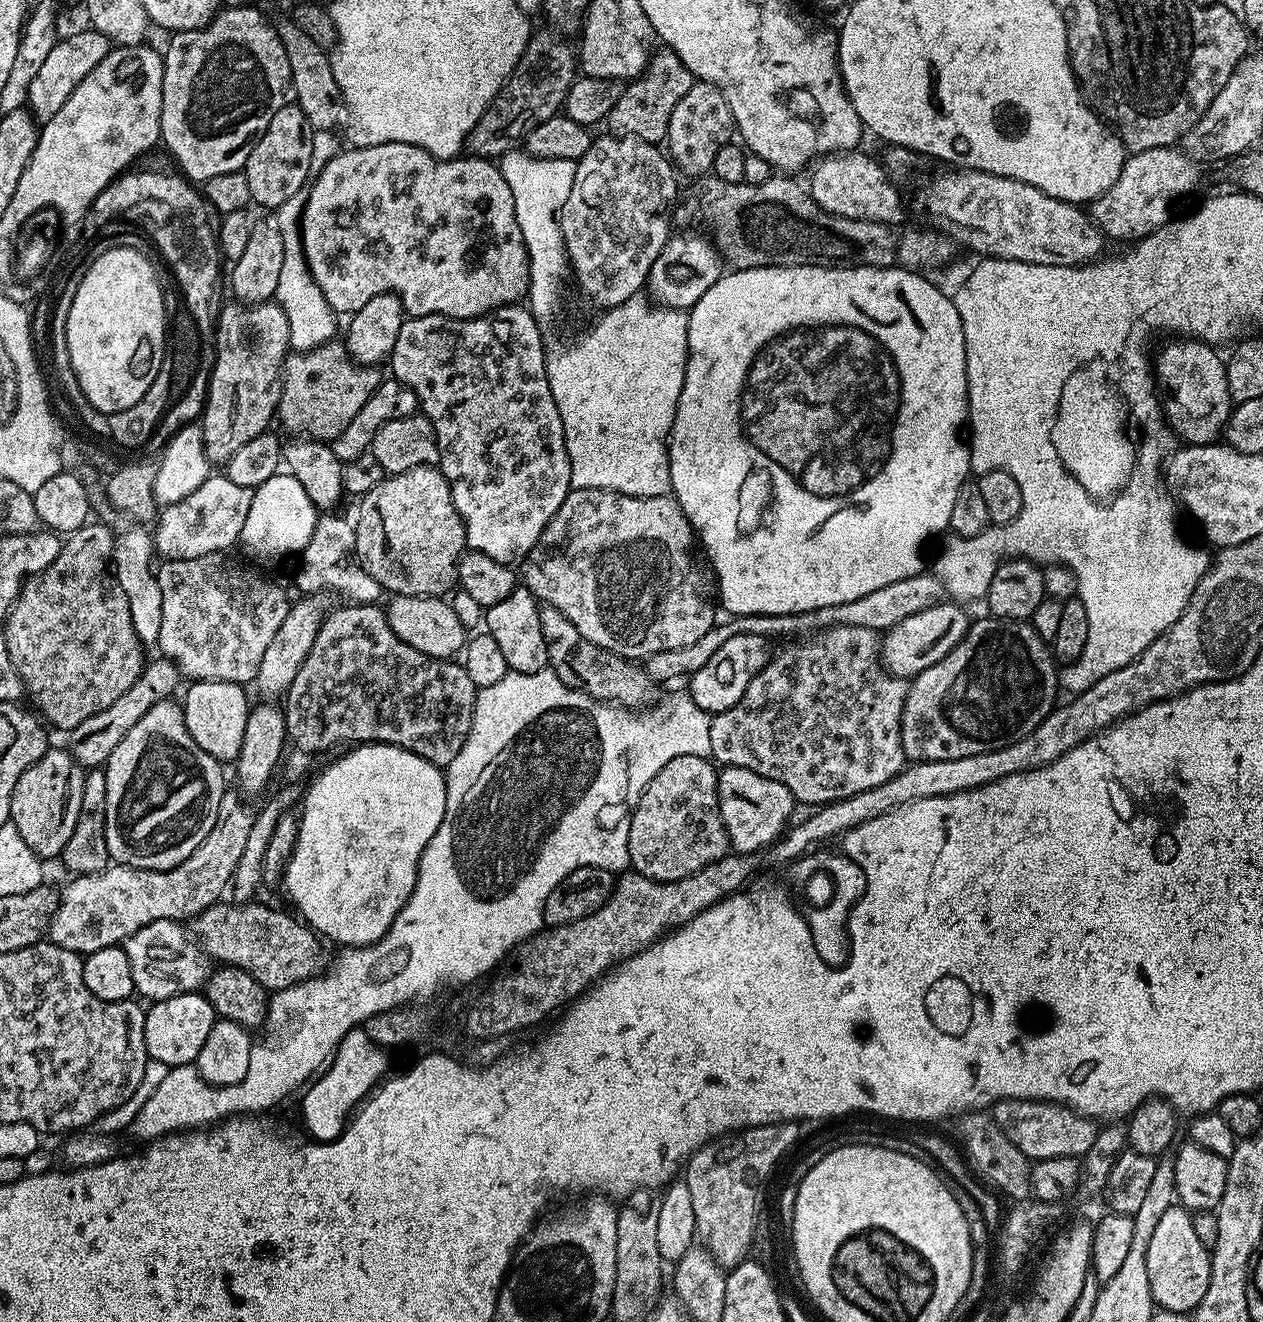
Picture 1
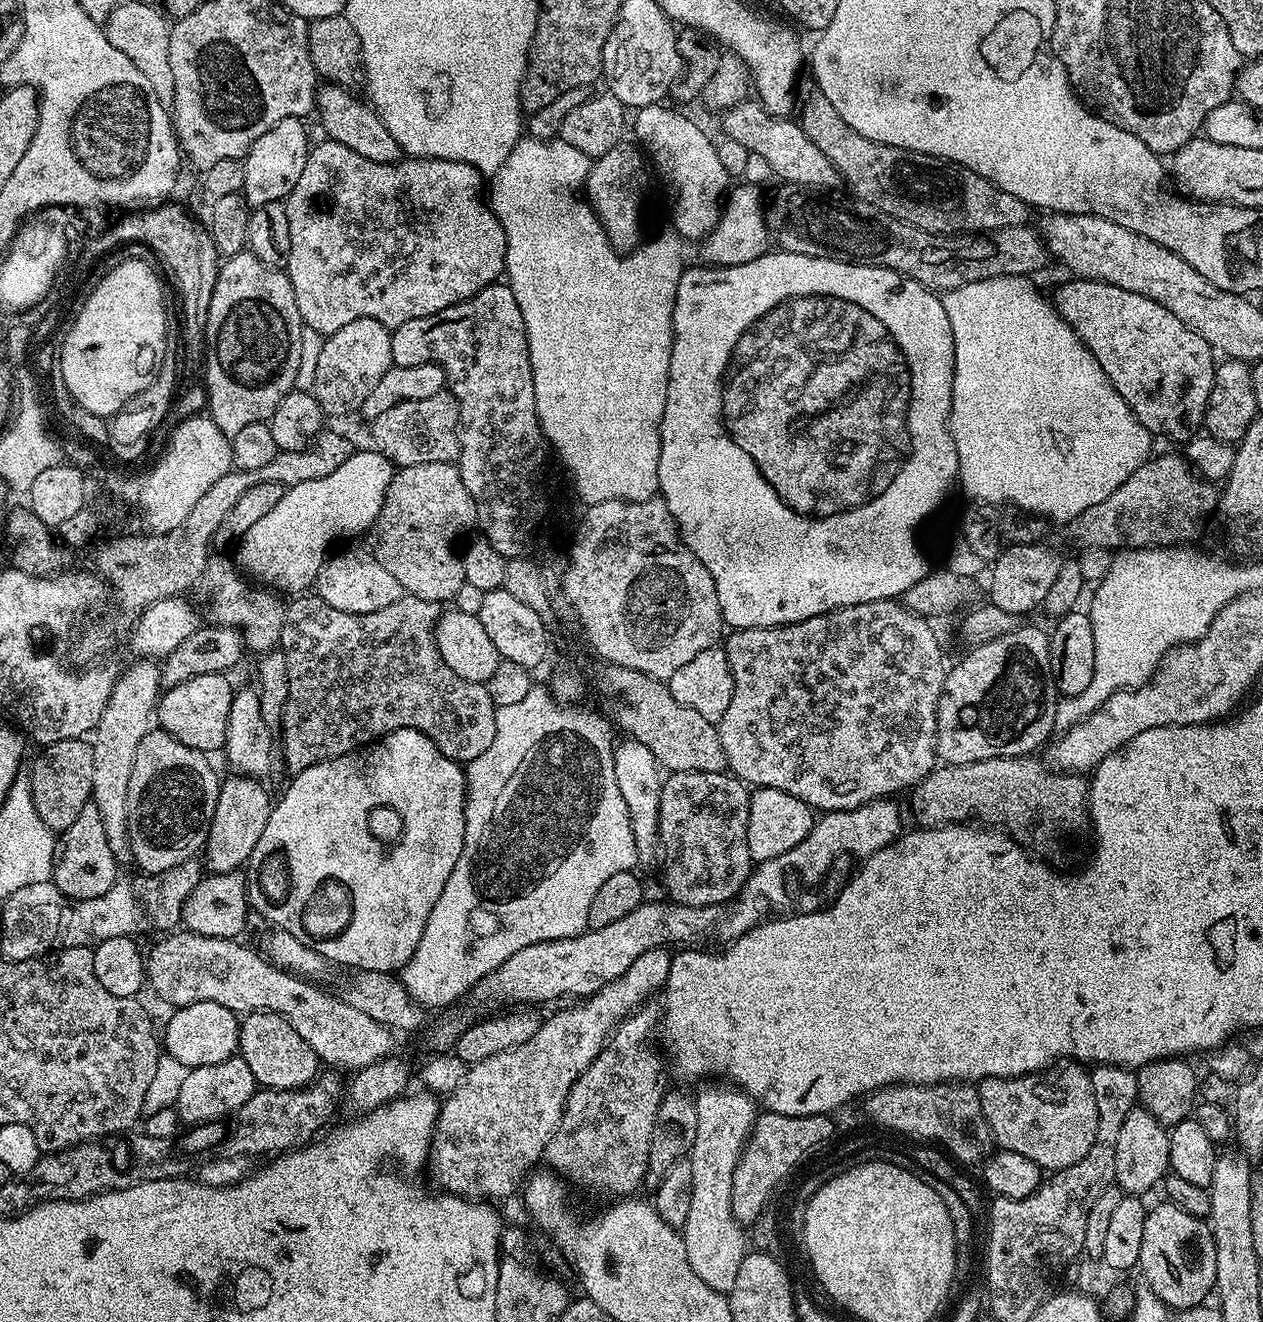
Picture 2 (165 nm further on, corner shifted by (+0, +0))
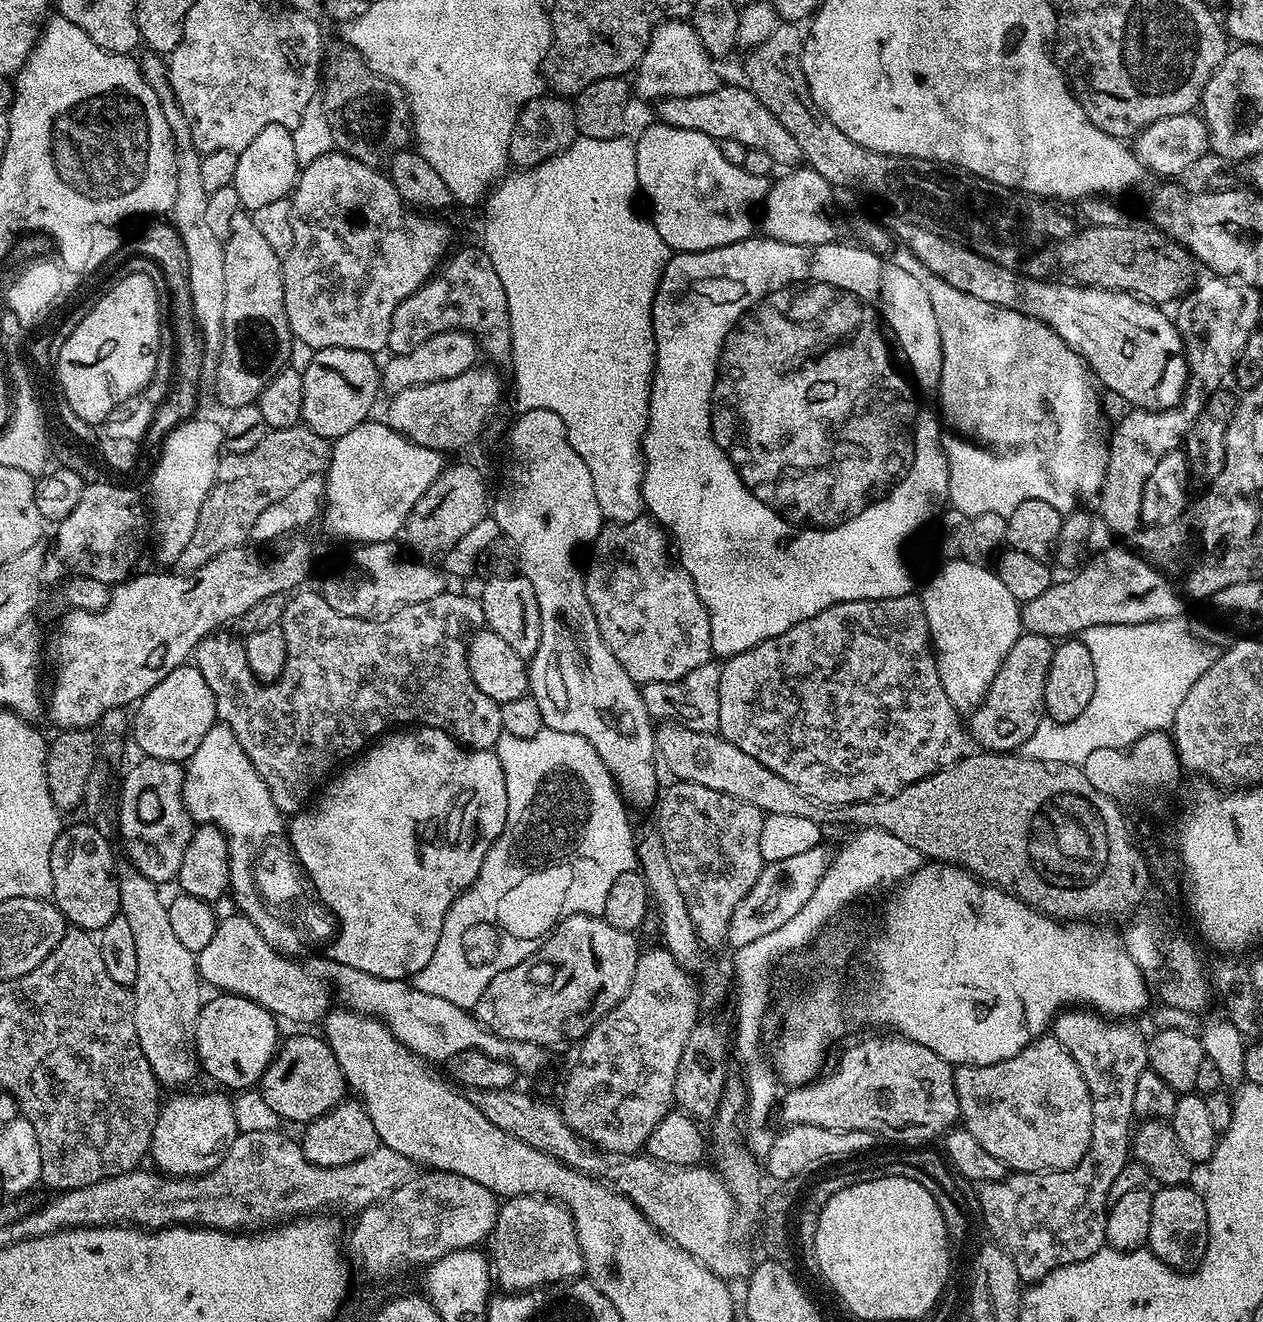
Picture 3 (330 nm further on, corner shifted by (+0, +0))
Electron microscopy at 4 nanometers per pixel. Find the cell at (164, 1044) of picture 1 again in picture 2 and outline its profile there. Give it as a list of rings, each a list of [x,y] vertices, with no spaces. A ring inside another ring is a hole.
[[[194,1002],[184,1008],[176,1008],[168,1025],[162,1028],[163,1051],[189,1068],[214,1066],[214,1062],[226,1062],[237,1055],[240,1046],[240,1020],[237,1013],[218,1006],[218,1002]]]

